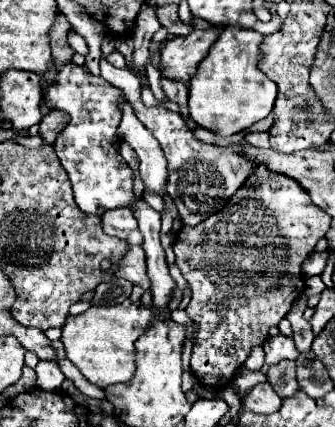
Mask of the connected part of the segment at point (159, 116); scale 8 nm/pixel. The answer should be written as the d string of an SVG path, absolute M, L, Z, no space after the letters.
M105 56L101 60L101 78L105 78L109 84L115 84L117 88L121 88L125 92L127 102L133 104L137 118L159 140L159 144L165 152L165 158L169 162L167 192L169 192L171 200L175 202L183 224L195 226L209 214L215 214L217 210L221 210L223 204L235 194L235 190L247 180L247 176L251 174L251 168L253 168L251 160L247 160L247 156L241 156L239 146L231 144L231 146L221 148L221 146L203 144L201 140L195 140L193 132L183 122L181 114L165 110L165 108L145 108L141 102L141 96L139 96L137 76L131 70L119 70L119 68L111 66L105 60Z

